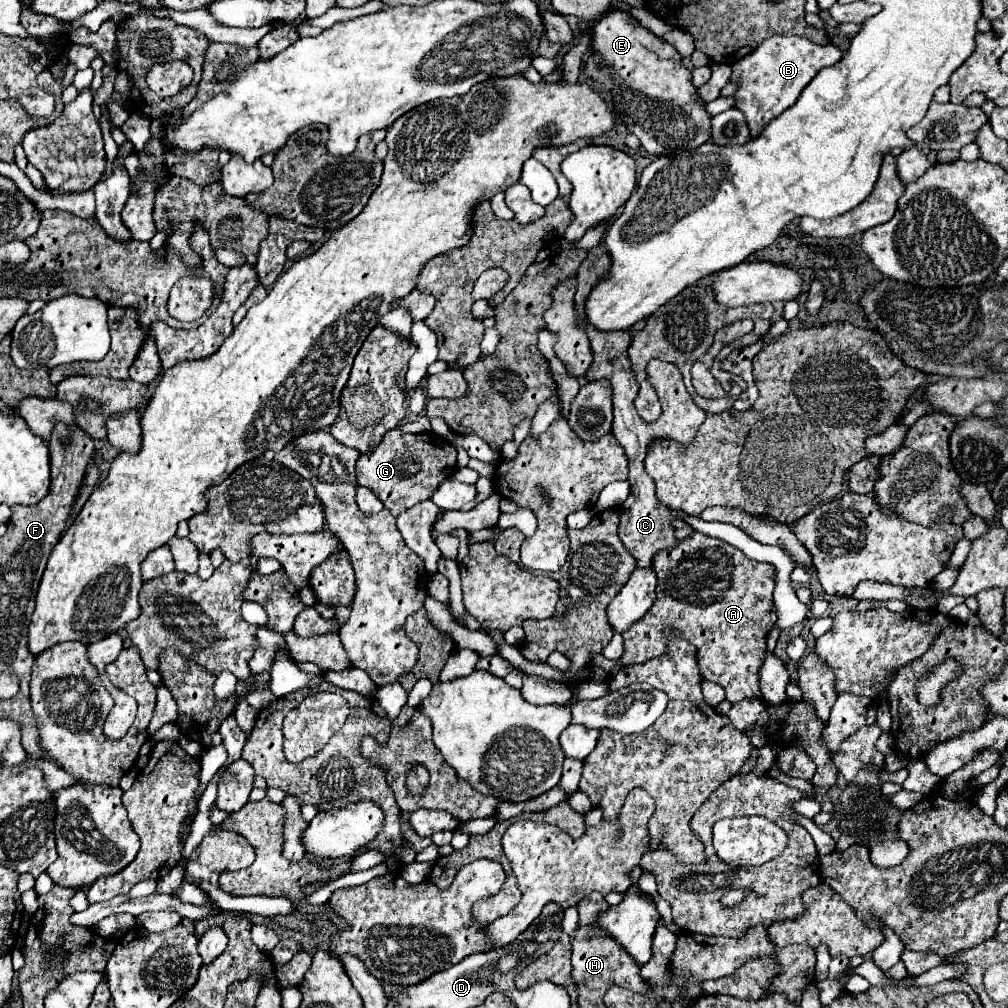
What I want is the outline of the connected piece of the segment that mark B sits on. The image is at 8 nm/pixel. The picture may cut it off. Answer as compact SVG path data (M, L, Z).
M776 35L768 37L756 51L736 61L730 75L730 83L738 85L734 93L734 109L744 113L750 137L756 139L774 117L792 107L800 97L802 89L812 81L812 77L822 67L838 63L840 57L842 51L832 43L816 45L798 35Z

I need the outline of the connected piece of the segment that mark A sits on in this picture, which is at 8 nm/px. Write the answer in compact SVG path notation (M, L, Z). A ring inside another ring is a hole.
M702 533L692 535L692 539L684 539L684 543L672 551L662 551L656 555L656 559L652 559L652 567L658 577L656 601L642 619L632 623L622 633L624 653L620 661L624 665L634 665L668 653L668 638L664 637L664 631L667 628L680 629L680 633L698 647L702 679L718 683L726 691L726 699L730 703L744 697L760 697L758 669L766 653L766 635L776 623L776 607L772 597L776 587L776 567L748 559L740 549L728 545L726 541Z

